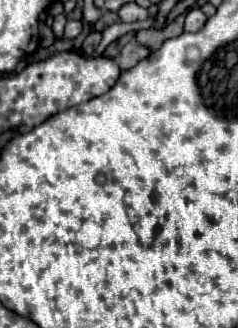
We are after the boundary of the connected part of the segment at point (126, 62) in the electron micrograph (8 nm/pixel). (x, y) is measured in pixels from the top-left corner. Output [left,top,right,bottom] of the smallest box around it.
[119,43,149,71]

